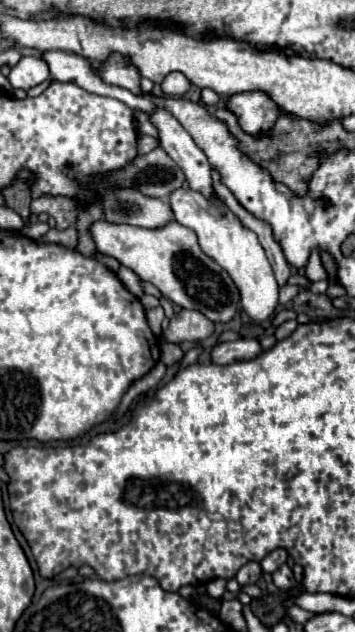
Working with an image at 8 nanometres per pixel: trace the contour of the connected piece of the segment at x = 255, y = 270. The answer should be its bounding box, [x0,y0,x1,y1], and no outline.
[168,186,278,322]

